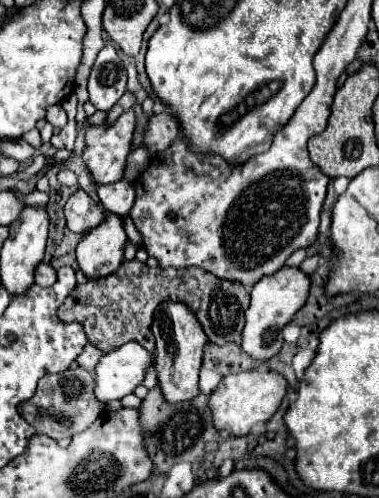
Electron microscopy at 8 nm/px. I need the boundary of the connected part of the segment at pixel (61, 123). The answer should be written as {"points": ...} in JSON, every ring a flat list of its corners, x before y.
{"points":[[51,105,49,109,47,109,47,117,45,117,53,127,57,127,57,129,61,129,61,127,65,127,65,123,67,123,67,113,65,113,65,109,61,107,61,105]]}

